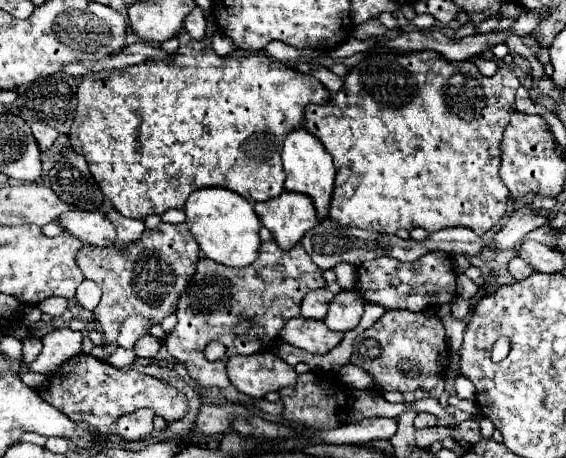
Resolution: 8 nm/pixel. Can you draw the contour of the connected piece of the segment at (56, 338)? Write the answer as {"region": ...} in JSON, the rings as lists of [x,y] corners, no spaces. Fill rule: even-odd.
{"region":[[[61,328],[61,330],[53,330],[53,332],[45,334],[41,342],[43,342],[43,350],[37,356],[37,360],[31,364],[31,370],[41,372],[41,374],[47,374],[47,372],[51,374],[65,360],[69,360],[71,356],[81,352],[83,334],[73,332],[69,328]]]}

